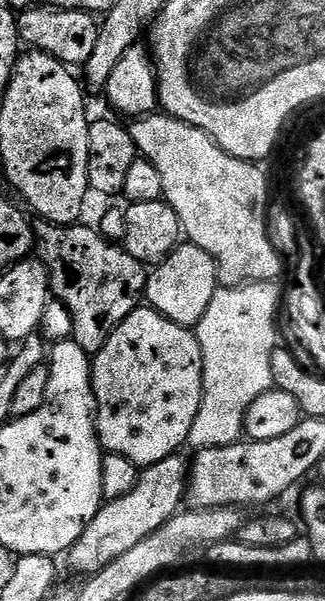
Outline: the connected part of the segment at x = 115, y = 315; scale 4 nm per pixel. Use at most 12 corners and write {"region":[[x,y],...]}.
{"region":[[40,222],[34,252],[89,354],[148,272],[95,227]]}

